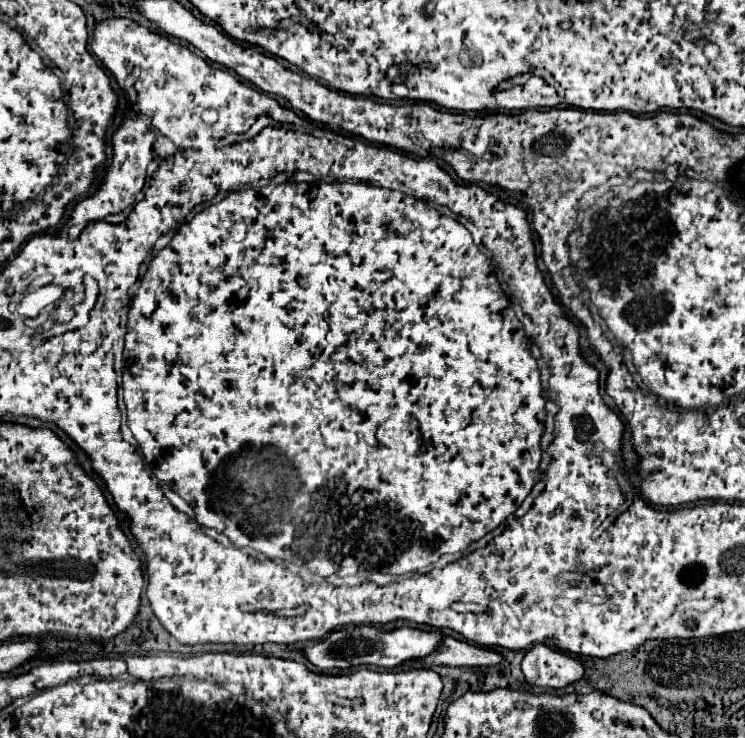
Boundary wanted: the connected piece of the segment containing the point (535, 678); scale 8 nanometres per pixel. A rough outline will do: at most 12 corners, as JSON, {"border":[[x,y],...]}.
{"border":[[537,644],[523,658],[529,684],[565,688],[583,666]]}

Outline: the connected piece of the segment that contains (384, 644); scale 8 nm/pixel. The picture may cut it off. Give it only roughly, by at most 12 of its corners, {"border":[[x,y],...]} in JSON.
{"border":[[409,626],[331,632],[303,648],[319,670],[395,668],[443,638]]}

